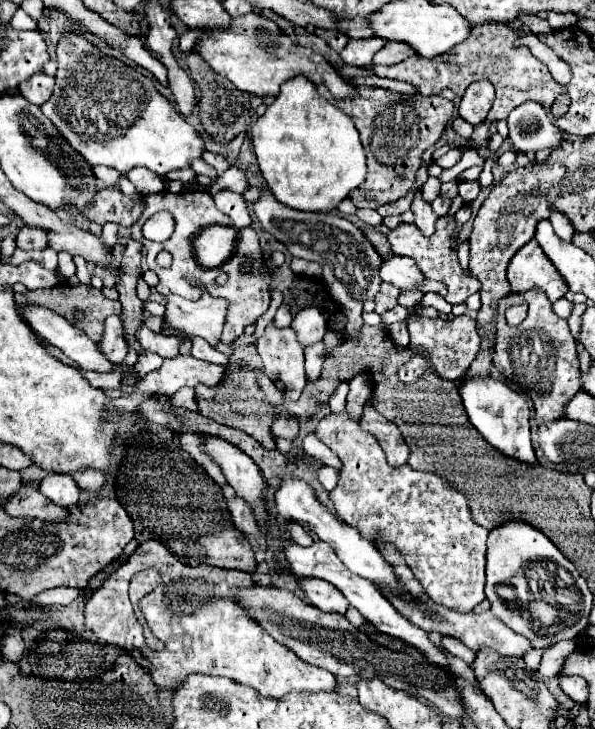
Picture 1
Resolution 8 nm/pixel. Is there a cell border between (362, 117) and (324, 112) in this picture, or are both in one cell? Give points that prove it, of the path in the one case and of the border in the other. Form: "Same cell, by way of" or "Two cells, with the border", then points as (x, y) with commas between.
Two cells, with the border (317, 86), (318, 92), (327, 101), (339, 107), (343, 113), (349, 115), (353, 120), (365, 150), (367, 172)

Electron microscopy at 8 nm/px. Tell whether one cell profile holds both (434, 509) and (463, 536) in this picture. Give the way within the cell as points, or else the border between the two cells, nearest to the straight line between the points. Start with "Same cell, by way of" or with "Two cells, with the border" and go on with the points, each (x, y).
Same cell, by way of (448, 533)

